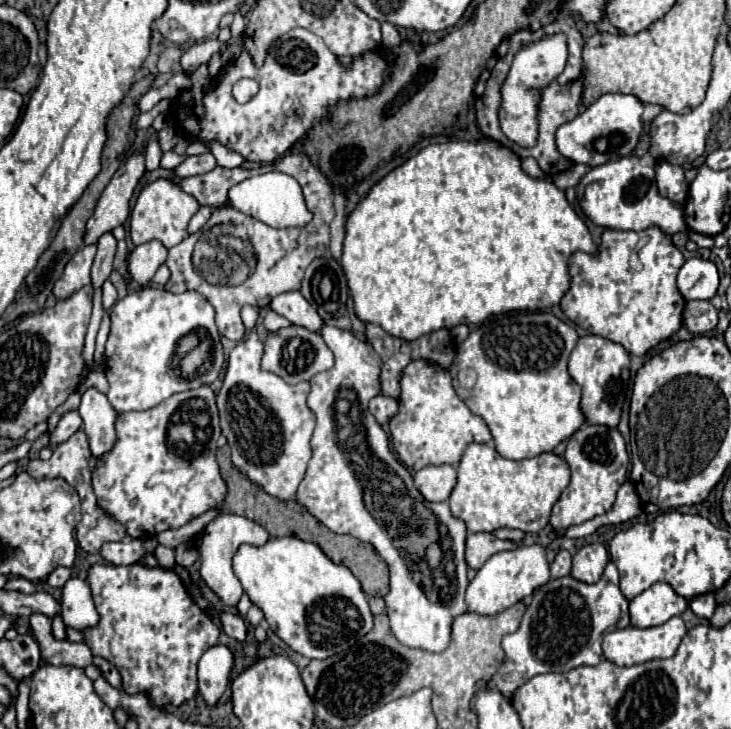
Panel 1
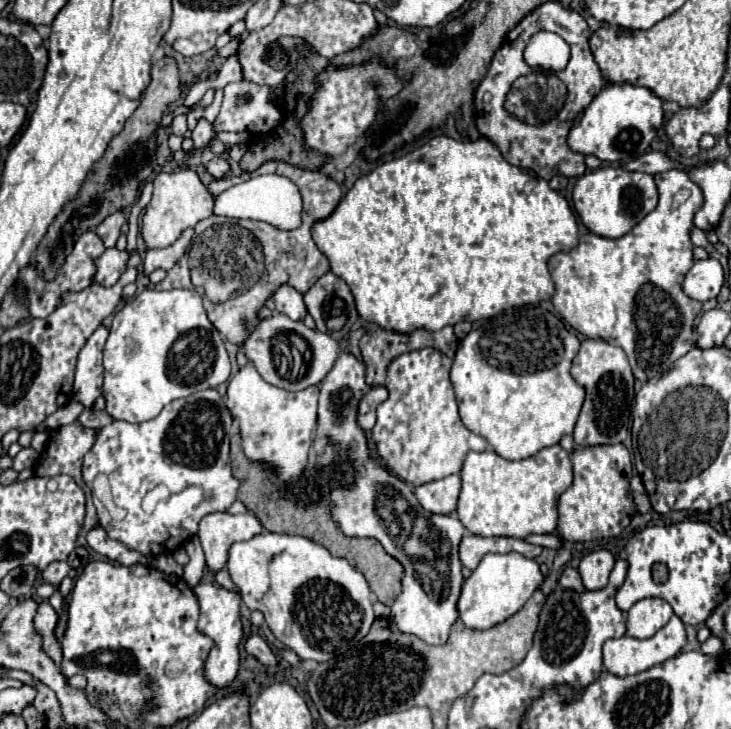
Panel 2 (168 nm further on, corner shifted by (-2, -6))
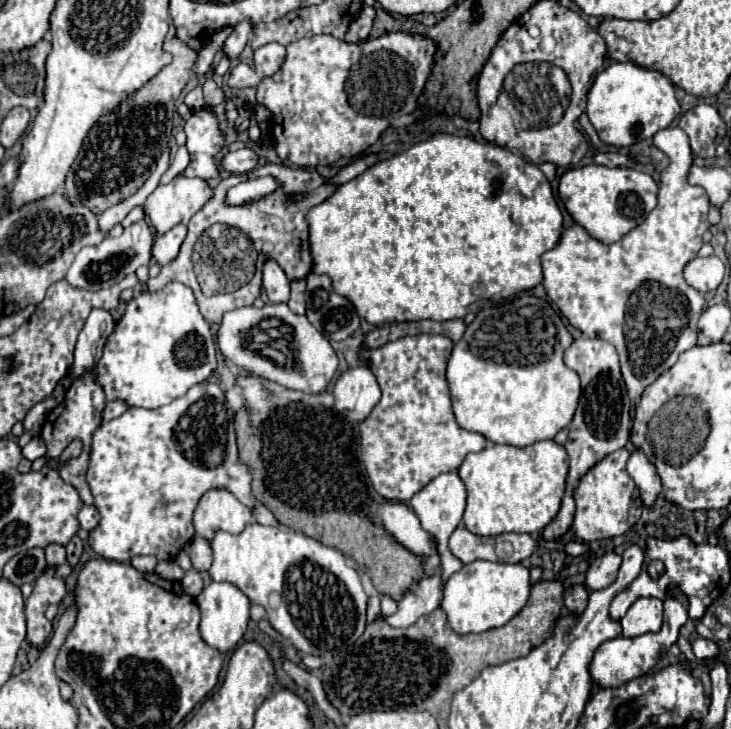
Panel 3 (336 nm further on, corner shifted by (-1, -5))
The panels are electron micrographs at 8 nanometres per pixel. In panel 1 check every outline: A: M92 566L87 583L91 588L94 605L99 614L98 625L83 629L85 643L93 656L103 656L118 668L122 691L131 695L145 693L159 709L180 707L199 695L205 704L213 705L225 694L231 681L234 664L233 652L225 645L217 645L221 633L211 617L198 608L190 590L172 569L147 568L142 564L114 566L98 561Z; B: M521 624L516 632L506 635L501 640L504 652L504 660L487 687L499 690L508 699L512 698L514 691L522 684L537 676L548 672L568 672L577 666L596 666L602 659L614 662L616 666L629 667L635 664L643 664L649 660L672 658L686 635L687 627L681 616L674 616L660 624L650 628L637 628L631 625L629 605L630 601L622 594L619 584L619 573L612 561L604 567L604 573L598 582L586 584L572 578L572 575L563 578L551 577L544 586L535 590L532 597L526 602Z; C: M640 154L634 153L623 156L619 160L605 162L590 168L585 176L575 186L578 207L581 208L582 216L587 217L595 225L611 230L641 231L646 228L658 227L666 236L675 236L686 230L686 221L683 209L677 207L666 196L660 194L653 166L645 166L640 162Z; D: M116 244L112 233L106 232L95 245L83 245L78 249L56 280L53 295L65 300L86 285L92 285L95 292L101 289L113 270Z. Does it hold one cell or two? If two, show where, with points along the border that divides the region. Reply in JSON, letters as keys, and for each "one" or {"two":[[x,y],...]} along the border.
{"A":{"two":[[216,645],[212,645],[197,661],[196,692],[198,694]]},"B":{"two":[[630,625],[610,630],[602,637],[601,650],[603,658]]},"C":"one","D":{"two":[[95,244],[95,255],[90,268],[91,284]]}}

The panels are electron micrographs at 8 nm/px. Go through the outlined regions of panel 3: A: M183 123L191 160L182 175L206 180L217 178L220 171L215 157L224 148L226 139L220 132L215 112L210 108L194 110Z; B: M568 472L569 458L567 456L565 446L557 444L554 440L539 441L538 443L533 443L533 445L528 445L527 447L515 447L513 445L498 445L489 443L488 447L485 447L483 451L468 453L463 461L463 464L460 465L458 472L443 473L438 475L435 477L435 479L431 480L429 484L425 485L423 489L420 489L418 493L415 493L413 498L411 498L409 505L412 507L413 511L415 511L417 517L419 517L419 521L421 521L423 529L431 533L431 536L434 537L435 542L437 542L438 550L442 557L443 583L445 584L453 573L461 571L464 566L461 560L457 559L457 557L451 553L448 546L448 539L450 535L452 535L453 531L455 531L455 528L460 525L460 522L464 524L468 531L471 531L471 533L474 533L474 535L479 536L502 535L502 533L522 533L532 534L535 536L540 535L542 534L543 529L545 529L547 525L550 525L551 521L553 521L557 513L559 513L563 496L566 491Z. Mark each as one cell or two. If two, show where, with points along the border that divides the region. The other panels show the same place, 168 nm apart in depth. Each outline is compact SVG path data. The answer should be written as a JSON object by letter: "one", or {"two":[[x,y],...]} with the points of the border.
{"A":"one","B":{"two":[[458,472],[457,474],[464,484],[466,491],[465,508],[461,517],[462,521]]}}

